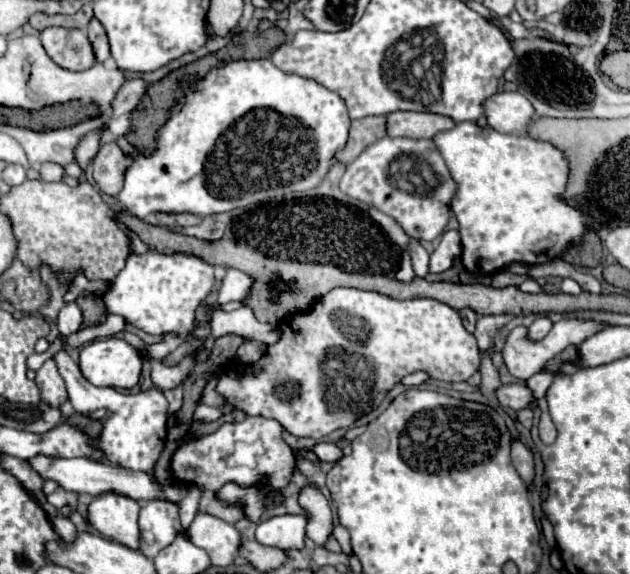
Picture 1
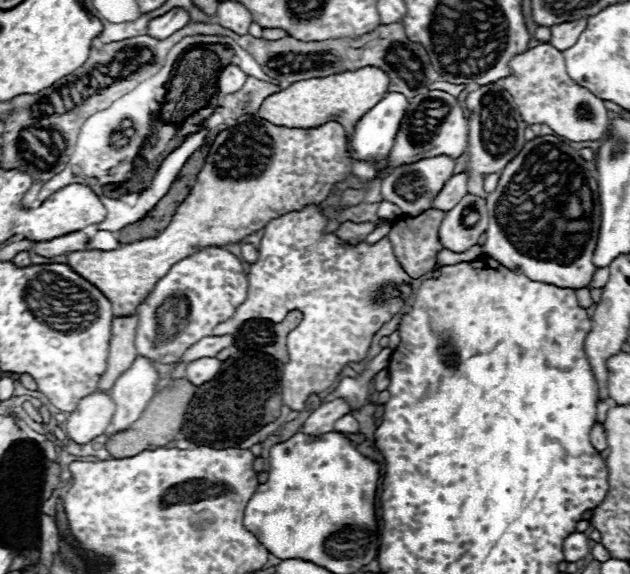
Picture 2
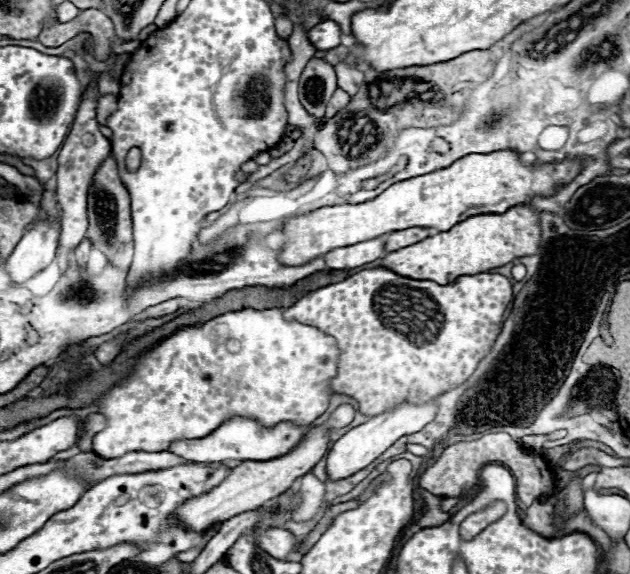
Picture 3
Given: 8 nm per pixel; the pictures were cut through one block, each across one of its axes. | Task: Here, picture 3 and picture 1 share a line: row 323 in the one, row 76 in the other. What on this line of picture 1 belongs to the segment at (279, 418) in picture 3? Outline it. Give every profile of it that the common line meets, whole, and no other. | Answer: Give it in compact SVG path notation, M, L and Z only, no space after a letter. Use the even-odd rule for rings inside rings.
M266 58L228 62L226 66L208 72L206 78L198 80L196 84L192 84L188 88L188 94L184 96L184 100L176 108L172 108L170 120L160 130L158 148L152 154L142 154L142 156L132 160L132 168L124 176L124 188L120 190L120 194L116 198L122 204L122 208L126 212L130 212L132 216L136 216L136 218L146 218L146 216L156 214L156 212L192 212L192 214L199 215L202 219L232 210L239 210L242 211L242 214L246 214L256 210L256 208L262 208L262 206L270 204L272 200L282 202L284 198L292 196L292 192L298 194L303 190L316 186L316 184L320 184L322 176L334 164L336 150L340 150L346 144L348 128L350 128L350 118L348 118L348 110L344 106L344 100L338 94L332 94L330 90L324 90L324 86L320 86L318 82L312 82L308 78L300 78L296 74L284 74L282 70L278 70Z

